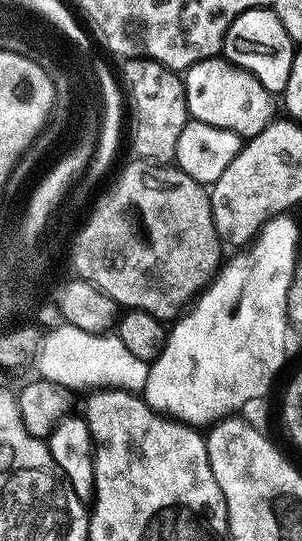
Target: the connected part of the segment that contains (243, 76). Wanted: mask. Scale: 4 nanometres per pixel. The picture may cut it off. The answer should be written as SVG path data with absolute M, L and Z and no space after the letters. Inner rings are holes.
M225 58L201 60L185 69L186 110L193 119L227 128L243 138L260 134L275 119L276 100L269 88L244 68Z

